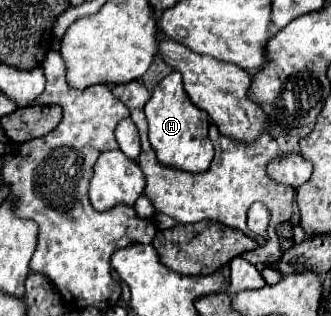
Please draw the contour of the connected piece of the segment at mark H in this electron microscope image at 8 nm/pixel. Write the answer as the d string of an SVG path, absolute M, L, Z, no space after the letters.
M170 72L152 92L152 98L146 102L146 120L150 126L148 140L160 164L186 170L186 172L204 172L208 170L214 148L208 138L208 114L196 108L182 88L182 76L178 72Z

